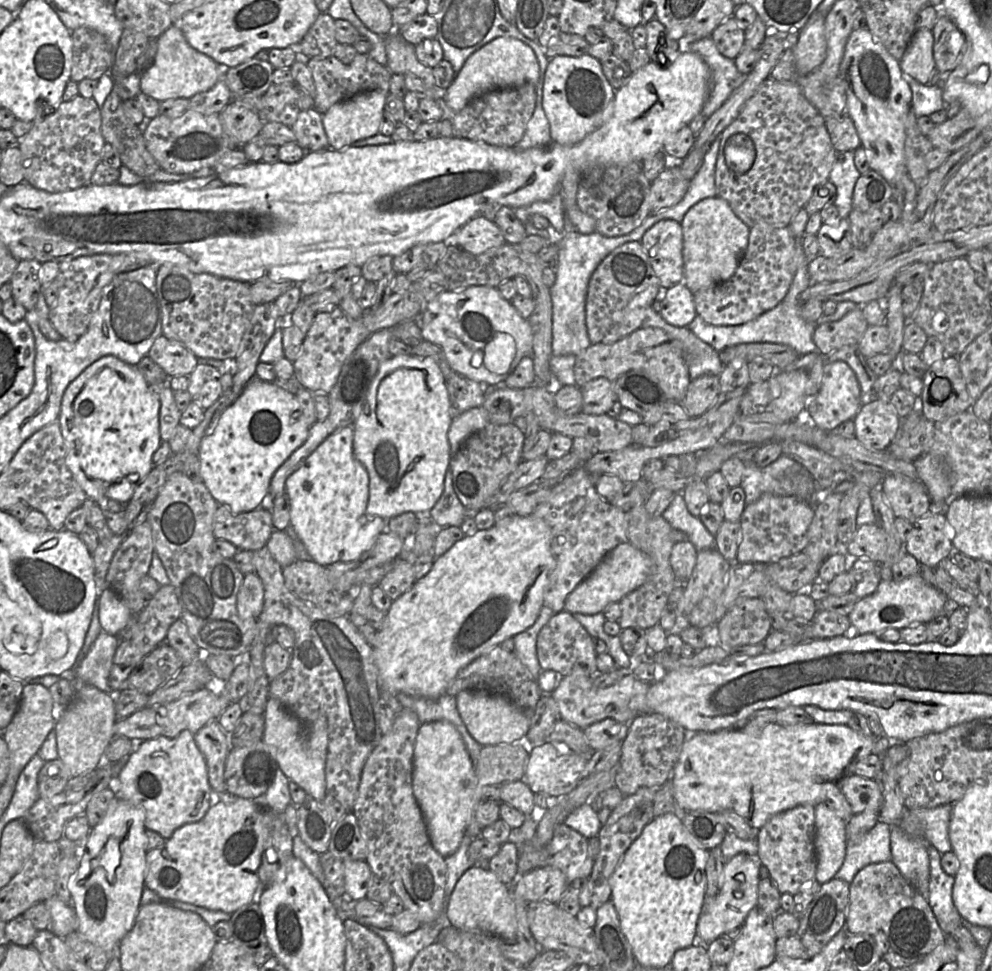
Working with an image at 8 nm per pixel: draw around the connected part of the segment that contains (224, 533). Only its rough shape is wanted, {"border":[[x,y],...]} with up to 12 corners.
{"border":[[269,504],[240,514],[218,505],[215,539],[240,551],[263,548]]}

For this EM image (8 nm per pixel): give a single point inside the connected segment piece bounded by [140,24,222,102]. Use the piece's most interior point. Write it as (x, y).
(178, 71)

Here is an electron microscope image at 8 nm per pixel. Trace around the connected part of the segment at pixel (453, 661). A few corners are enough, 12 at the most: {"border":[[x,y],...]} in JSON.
{"border":[[513,514],[392,601],[379,688],[431,699],[535,622],[550,527]]}

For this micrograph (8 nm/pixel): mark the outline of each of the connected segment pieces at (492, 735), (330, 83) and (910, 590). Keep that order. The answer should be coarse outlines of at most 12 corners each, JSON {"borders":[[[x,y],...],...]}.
{"borders":[[[462,690],[455,700],[481,746],[519,743],[528,713],[504,696]],[[368,54],[312,57],[313,108],[364,91],[389,93],[392,73]],[[919,572],[881,580],[849,613],[851,633],[928,623],[947,596]]]}

